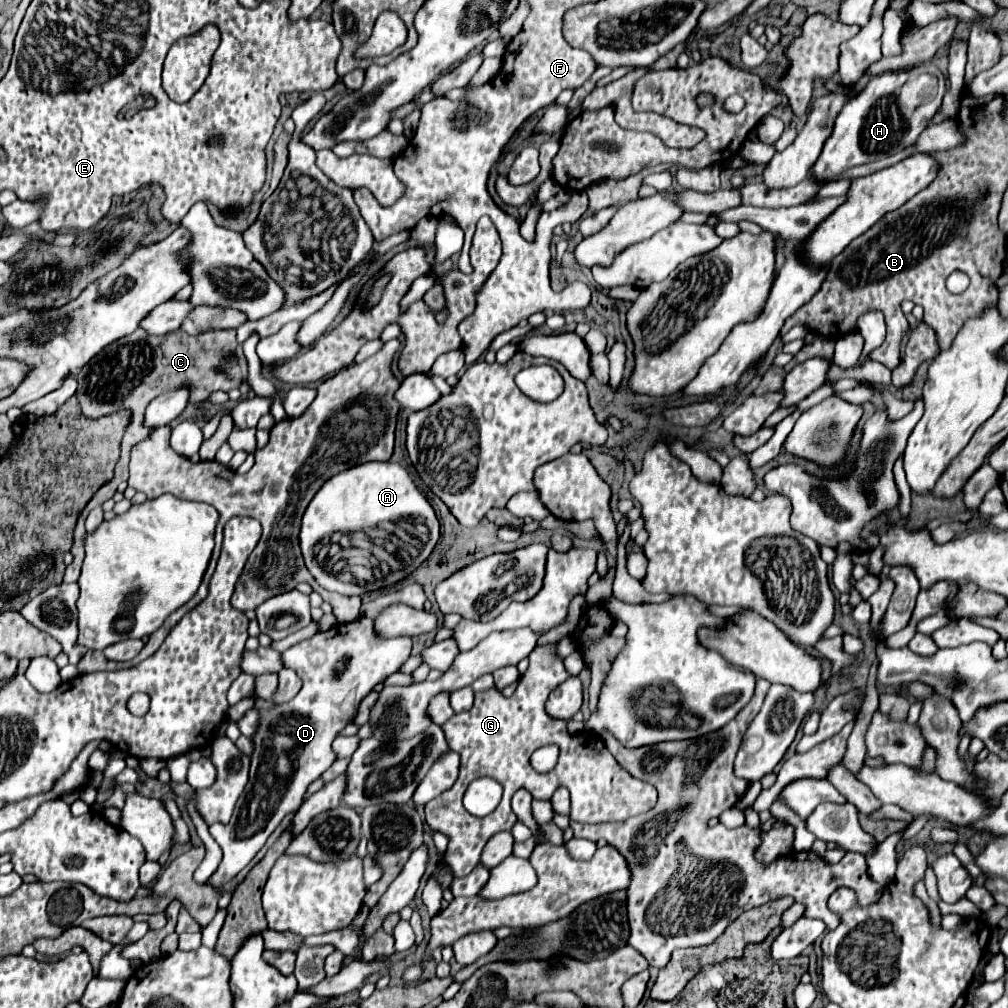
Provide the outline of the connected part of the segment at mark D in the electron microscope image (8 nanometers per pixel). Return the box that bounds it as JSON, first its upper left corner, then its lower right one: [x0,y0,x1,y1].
[209,617,409,885]

